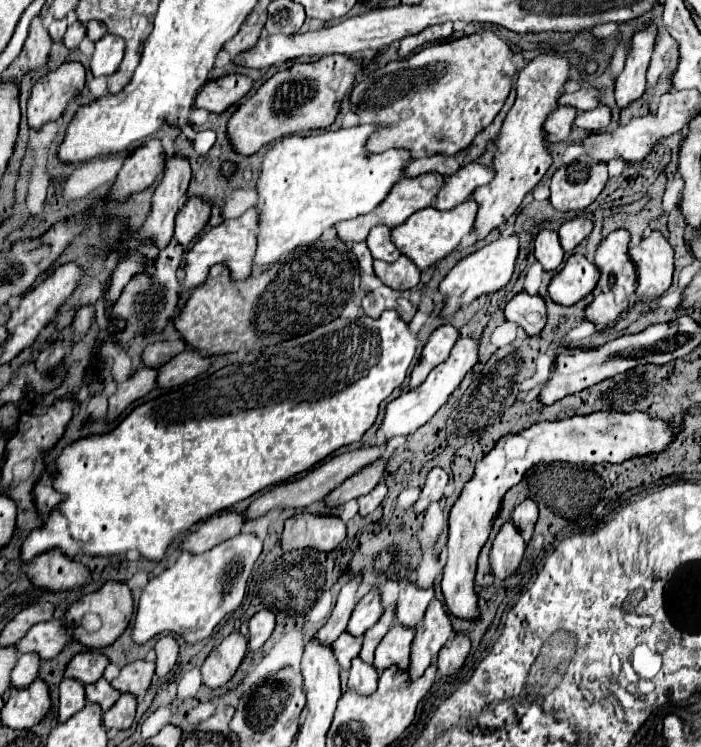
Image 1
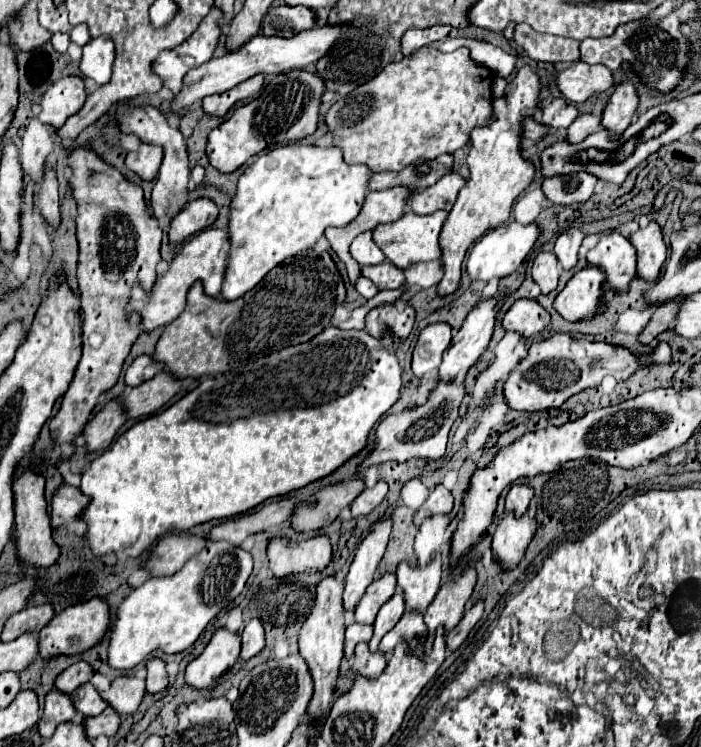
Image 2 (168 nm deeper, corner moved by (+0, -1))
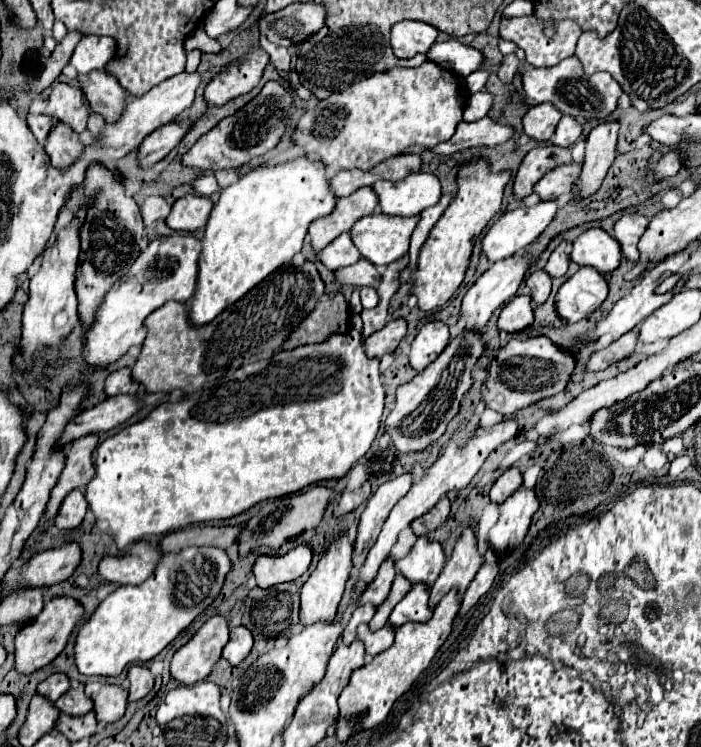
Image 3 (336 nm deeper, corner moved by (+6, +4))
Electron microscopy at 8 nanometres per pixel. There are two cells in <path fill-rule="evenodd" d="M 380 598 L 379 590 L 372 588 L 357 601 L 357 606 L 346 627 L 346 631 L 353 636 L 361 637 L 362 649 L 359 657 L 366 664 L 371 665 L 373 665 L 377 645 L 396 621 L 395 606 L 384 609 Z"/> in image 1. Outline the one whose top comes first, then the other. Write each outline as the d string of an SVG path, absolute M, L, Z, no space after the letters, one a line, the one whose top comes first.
M372 588L365 596L357 601L357 606L352 612L350 621L348 621L346 631L353 636L362 637L364 633L372 628L384 613L384 607L380 601L380 592Z
M390 606L384 610L380 620L361 637L362 649L360 650L359 657L366 664L373 665L376 647L384 638L385 633L388 633L389 628L395 624L395 621L395 606Z

